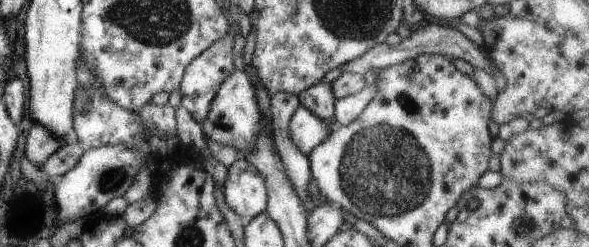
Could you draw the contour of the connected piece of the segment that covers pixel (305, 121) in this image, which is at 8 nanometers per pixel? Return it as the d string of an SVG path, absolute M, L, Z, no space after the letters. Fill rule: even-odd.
M302 105L296 109L289 123L291 141L306 155L336 128L336 123L327 124Z

